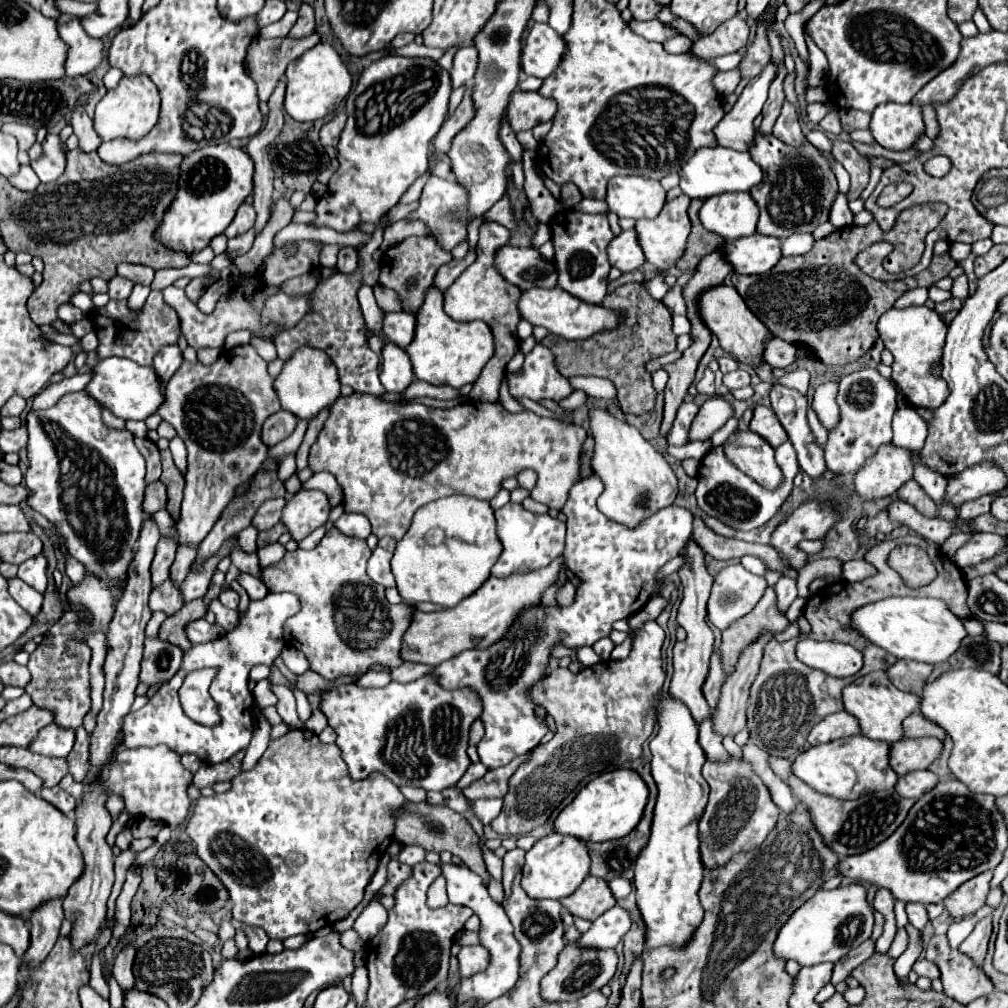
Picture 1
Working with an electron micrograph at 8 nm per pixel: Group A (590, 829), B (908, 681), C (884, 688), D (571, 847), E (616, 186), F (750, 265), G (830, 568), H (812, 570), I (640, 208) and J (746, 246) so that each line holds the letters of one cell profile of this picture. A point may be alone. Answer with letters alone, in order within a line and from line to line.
A
B
C
D
E I
F J
G H

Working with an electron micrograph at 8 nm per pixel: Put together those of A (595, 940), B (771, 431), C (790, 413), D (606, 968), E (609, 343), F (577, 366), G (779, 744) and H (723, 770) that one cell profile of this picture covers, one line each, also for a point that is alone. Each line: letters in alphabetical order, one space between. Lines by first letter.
A
B
C
D
E F
G
H

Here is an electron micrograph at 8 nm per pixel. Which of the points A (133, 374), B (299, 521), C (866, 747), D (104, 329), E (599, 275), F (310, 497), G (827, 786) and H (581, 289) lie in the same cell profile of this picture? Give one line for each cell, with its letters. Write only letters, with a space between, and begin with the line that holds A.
A
B F
C G
D
E H

